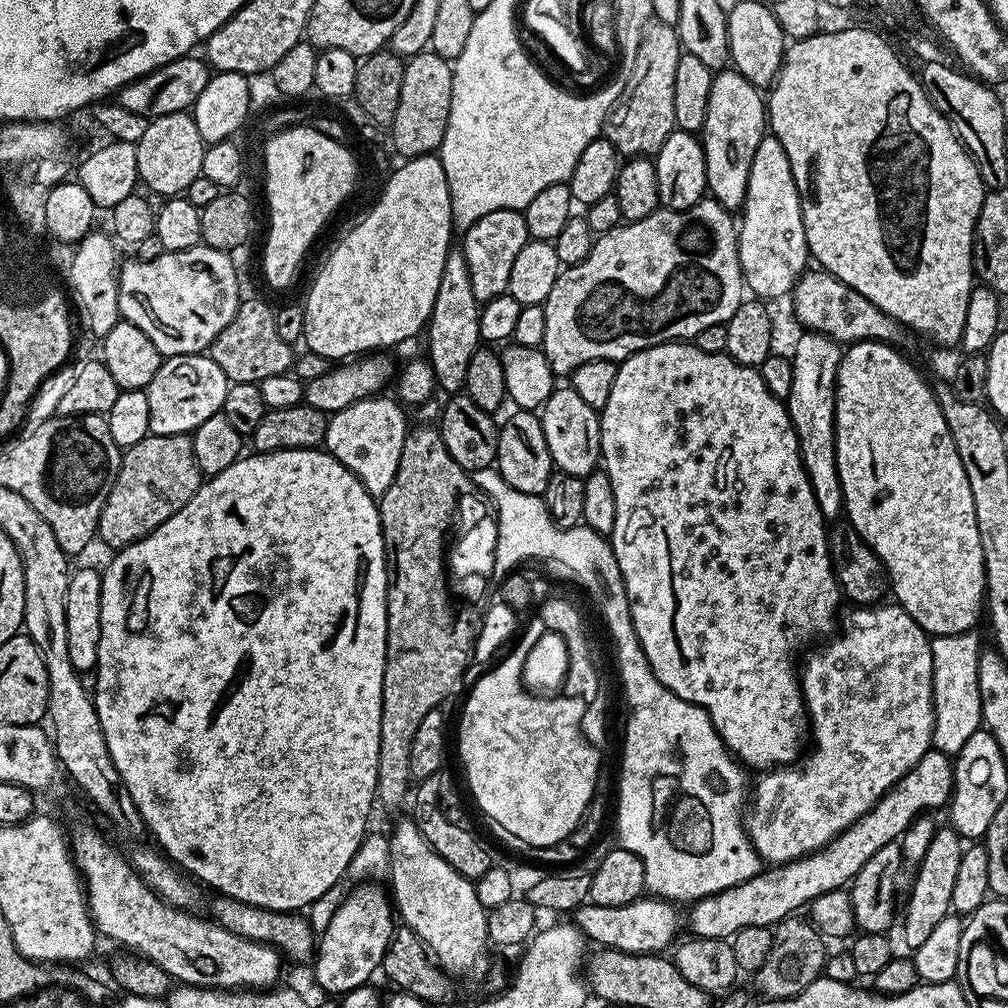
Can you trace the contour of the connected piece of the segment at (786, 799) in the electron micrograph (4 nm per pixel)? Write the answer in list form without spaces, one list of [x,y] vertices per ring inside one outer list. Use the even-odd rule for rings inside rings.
[[[895,602],[851,610],[845,620],[843,617],[839,631],[824,642],[829,644],[810,653],[799,673],[804,707],[810,717],[810,740],[816,743],[812,753],[791,766],[769,771],[756,788],[752,813],[746,816],[749,840],[761,861],[773,865],[819,852],[859,816],[865,816],[933,747],[936,711],[932,701],[932,642],[928,633]]]

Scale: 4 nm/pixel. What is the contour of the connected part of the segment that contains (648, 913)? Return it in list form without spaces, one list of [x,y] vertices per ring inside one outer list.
[[[641,898],[626,906],[598,906],[589,902],[576,909],[574,923],[591,943],[593,940],[600,944],[596,946],[617,948],[623,952],[660,954],[673,947],[680,924],[682,928],[682,916],[676,913],[676,908],[675,903],[663,898]]]

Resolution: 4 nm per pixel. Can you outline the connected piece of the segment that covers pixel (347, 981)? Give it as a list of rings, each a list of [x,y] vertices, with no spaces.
[[[360,886],[353,896],[345,895],[340,901],[340,905],[334,910],[330,922],[319,933],[318,947],[314,952],[314,965],[316,964],[316,984],[324,992],[329,992],[335,998],[343,998],[348,992],[354,991],[358,987],[367,985],[372,979],[371,976],[377,974],[378,969],[384,960],[384,955],[388,949],[388,944],[392,941],[394,923],[394,904],[389,893],[384,892],[380,886]]]

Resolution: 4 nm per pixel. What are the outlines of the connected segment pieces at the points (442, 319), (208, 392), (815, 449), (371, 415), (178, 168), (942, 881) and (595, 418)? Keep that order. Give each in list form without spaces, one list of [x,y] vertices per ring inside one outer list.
[[[452,246],[448,249],[446,266],[442,266],[442,282],[438,282],[438,298],[434,298],[432,313],[426,325],[426,337],[428,336],[428,353],[426,359],[432,365],[436,375],[436,387],[444,394],[460,394],[465,391],[467,366],[470,358],[477,348],[481,347],[480,338],[480,309],[481,301],[474,298],[474,290],[470,290],[470,270],[466,266],[464,249],[460,246]]]
[[[211,355],[167,357],[146,389],[150,402],[149,433],[161,436],[195,432],[199,424],[206,422],[206,418],[223,409],[229,383]]]
[[[805,331],[803,335],[797,338],[796,349],[790,352],[794,382],[790,386],[786,407],[788,417],[792,420],[792,429],[798,438],[800,457],[804,463],[808,481],[814,490],[814,498],[818,502],[818,510],[822,510],[825,521],[836,522],[841,519],[844,511],[842,486],[836,465],[836,375],[838,374],[842,348],[836,341],[831,340],[828,336],[823,336],[820,332]]]
[[[384,394],[367,396],[365,400],[331,413],[323,442],[327,452],[338,458],[338,462],[353,472],[362,486],[377,498],[390,490],[390,482],[394,482],[394,474],[398,474],[398,458],[402,458],[402,446],[410,431],[410,424],[404,421],[405,409],[395,399],[386,397]]]
[[[191,111],[162,114],[143,125],[140,137],[135,137],[137,150],[137,174],[139,183],[149,192],[157,192],[167,198],[187,193],[190,182],[200,176],[205,143],[198,134],[198,122]]]
[[[951,826],[937,827],[934,838],[930,842],[930,850],[922,858],[922,862],[915,869],[916,881],[912,884],[912,893],[908,896],[908,906],[903,907],[902,920],[904,925],[900,932],[904,935],[904,944],[909,950],[915,950],[926,942],[934,931],[934,926],[952,912],[952,895],[954,881],[958,875],[958,862],[962,851],[962,838]]]
[[[560,386],[550,394],[538,415],[550,458],[559,471],[581,478],[597,471],[601,463],[600,412],[597,409],[591,408],[570,386]]]

